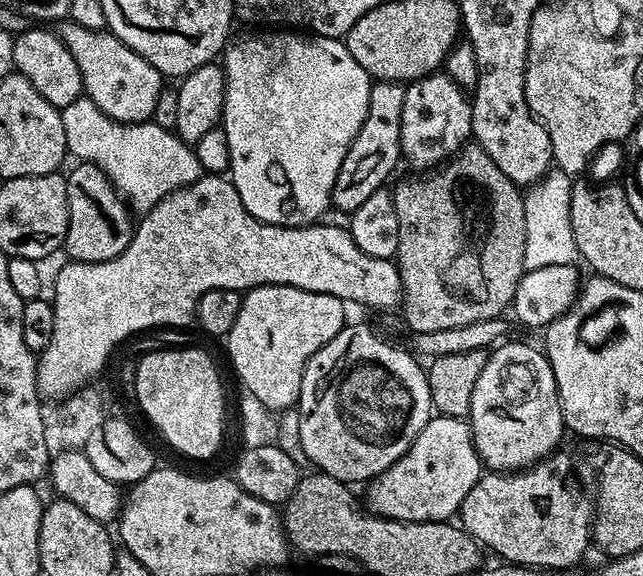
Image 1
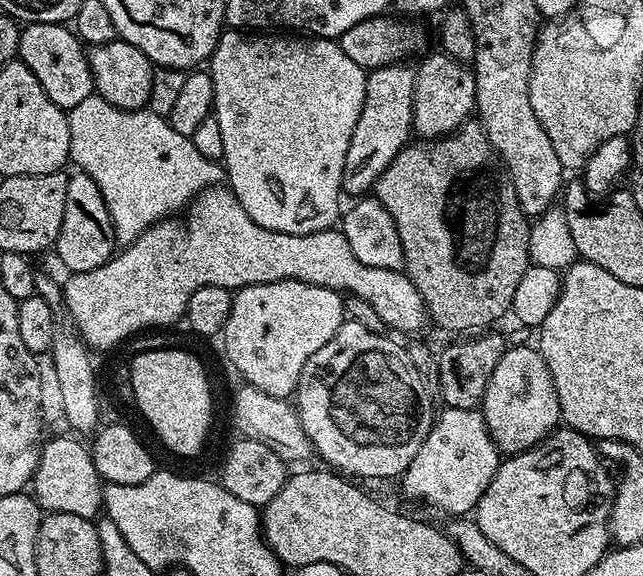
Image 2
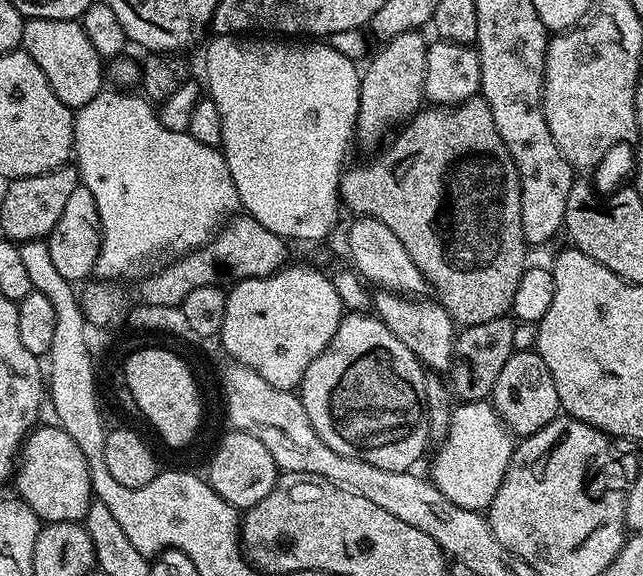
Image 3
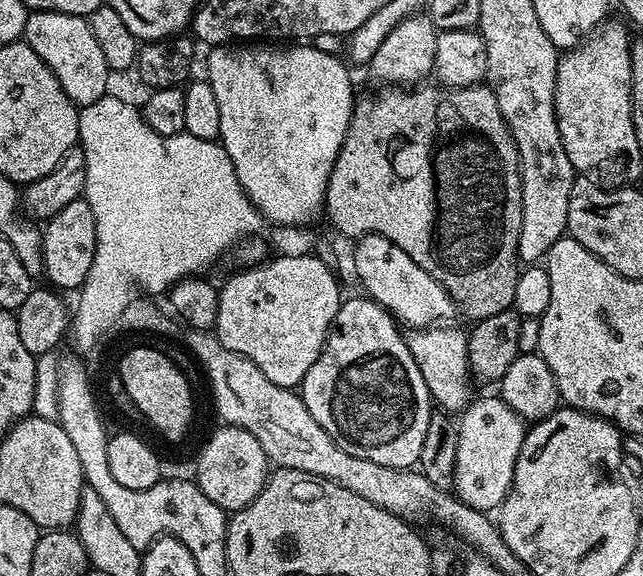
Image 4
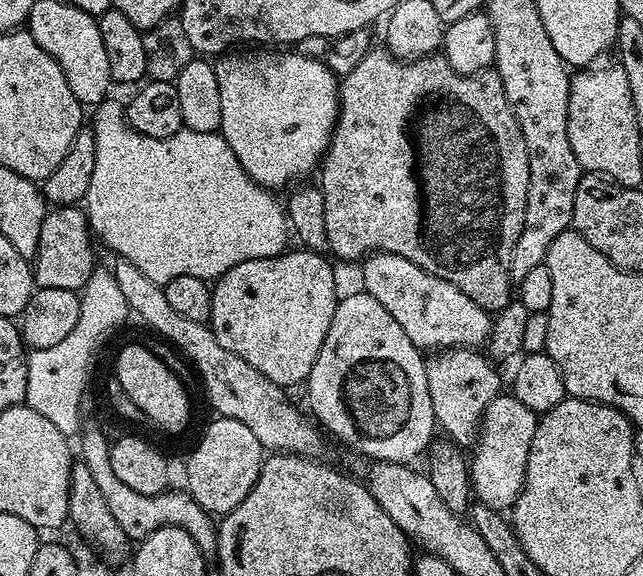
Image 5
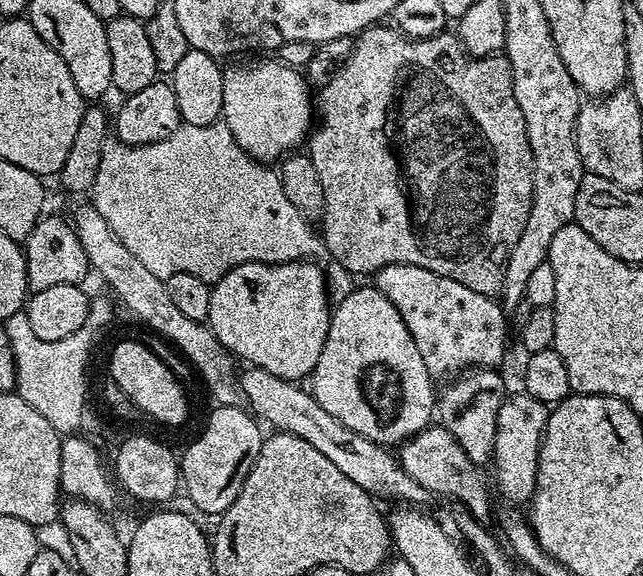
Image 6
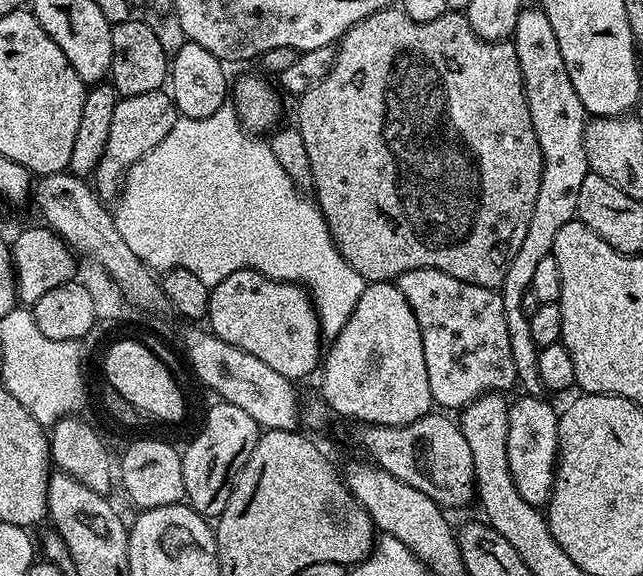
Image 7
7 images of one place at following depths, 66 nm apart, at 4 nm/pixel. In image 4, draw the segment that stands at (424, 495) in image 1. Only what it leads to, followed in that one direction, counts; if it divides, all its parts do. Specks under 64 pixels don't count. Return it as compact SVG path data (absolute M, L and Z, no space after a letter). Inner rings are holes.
M499 395L473 399L458 420L457 460L454 477L455 495L463 504L479 512L491 513L499 509L512 485L518 450L526 431L526 421L510 410Z

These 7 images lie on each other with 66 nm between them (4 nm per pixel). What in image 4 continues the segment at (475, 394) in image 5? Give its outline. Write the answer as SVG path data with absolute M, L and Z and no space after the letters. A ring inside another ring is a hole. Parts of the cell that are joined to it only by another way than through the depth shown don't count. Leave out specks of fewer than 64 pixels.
M452 326L413 328L404 332L404 341L410 354L414 354L414 362L418 362L418 370L422 370L422 378L432 396L433 405L449 414L460 414L474 399L472 384L468 381L469 333L465 329L448 327Z

